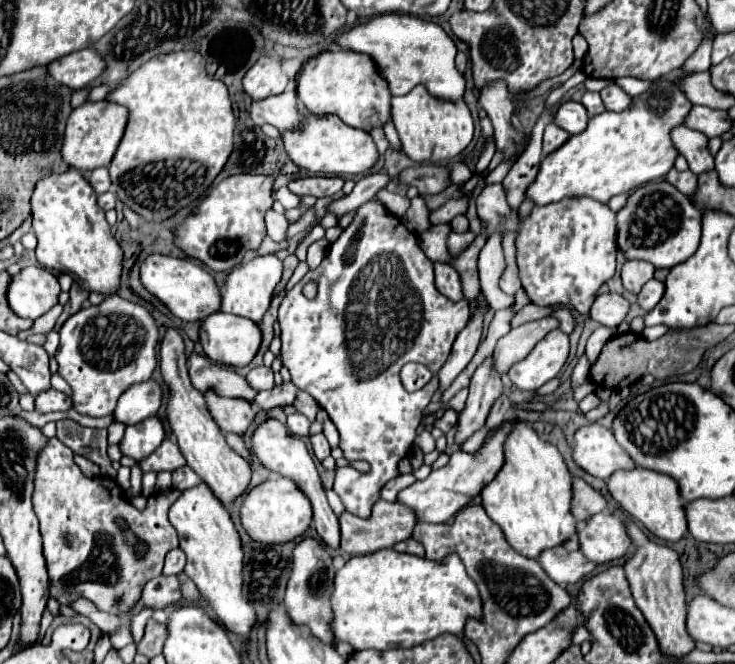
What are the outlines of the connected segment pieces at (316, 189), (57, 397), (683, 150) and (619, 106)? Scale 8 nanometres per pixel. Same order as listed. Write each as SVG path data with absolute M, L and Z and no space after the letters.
M305 177L291 181L287 187L291 193L303 197L303 195L315 195L315 197L331 197L343 189L341 177Z
M49 389L49 391L41 391L37 397L35 397L35 409L41 411L41 413L49 413L49 411L67 411L71 409L71 399L61 393L61 391L55 391L55 389Z
M681 125L681 127L673 129L671 139L673 139L677 151L687 159L689 169L695 175L713 169L713 155L707 149L707 137L705 135Z
M607 85L601 91L601 99L607 111L623 111L625 107L631 105L631 97L619 85Z

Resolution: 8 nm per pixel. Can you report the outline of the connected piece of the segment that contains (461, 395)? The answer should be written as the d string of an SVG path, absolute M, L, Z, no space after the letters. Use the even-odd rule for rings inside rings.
M461 389L451 401L447 401L443 405L443 409L453 409L457 413L461 413L461 407L465 407L465 399L467 399L467 389Z

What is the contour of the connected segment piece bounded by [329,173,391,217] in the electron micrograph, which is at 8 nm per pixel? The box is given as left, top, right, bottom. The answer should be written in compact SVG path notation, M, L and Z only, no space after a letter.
M371 173L371 175L363 177L349 195L345 195L343 199L337 199L329 207L329 211L337 213L341 217L343 213L349 213L349 211L361 207L361 203L367 203L369 199L373 199L377 195L377 191L387 187L389 181L391 181L391 177L387 173Z

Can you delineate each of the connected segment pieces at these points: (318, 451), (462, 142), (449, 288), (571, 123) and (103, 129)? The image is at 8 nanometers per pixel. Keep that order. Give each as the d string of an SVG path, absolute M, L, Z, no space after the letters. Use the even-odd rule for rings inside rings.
M317 433L317 435L311 437L311 447L313 447L313 453L315 453L315 457L319 461L323 461L325 457L329 457L331 449L329 449L329 443L327 443L327 439L325 439L323 433Z
M415 87L403 97L393 97L391 119L399 133L403 153L417 163L447 163L467 149L475 129L471 111L463 99L457 99L457 103L441 103L441 99L433 99L425 87Z
M435 263L435 285L451 301L459 301L463 297L461 277L449 263Z
M565 101L555 111L555 123L557 123L557 127L565 129L569 135L577 135L587 127L589 115L581 103Z
M107 101L83 103L81 107L71 111L69 123L65 127L65 143L61 147L61 157L65 159L65 163L69 163L69 167L79 171L93 171L97 167L107 167L117 151L125 125L127 125L125 107Z

